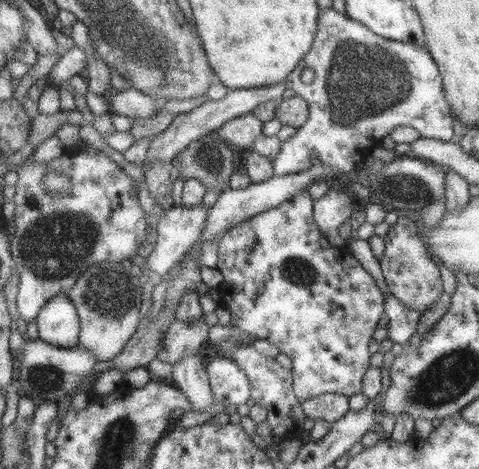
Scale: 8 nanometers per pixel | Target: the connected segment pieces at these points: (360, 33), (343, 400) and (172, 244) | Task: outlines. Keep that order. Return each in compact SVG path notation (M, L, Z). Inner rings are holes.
M330 7L320 12L319 32L301 63L300 69L294 69L286 77L285 83L296 95L305 98L309 104L309 115L305 124L288 141L281 141L280 152L272 161L274 175L300 174L312 168L312 152L318 154L324 166L338 172L352 173L371 154L371 142L383 140L396 126L412 126L418 130L421 138L442 142L456 138L443 80L426 46L377 36L364 24L350 19L348 14L340 14Z
M324 394L301 403L304 415L315 422L324 420L334 423L350 410L350 398L342 394Z
M203 201L190 208L174 206L164 214L161 214L157 227L158 237L156 247L146 259L149 272L153 271L163 277L182 258L185 258L185 254L187 254L188 250L191 250L191 246L201 239L208 215L209 208L206 207Z

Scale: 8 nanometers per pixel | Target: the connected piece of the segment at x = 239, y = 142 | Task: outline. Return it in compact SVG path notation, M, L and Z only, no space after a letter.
M252 113L227 120L217 128L222 141L238 150L252 150L254 141L263 134L263 122Z

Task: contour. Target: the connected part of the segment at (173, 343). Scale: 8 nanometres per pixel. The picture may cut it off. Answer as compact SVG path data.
M204 315L191 324L179 320L170 323L163 336L163 349L157 358L172 365L186 356L198 354L202 343L208 340L209 327L204 322Z

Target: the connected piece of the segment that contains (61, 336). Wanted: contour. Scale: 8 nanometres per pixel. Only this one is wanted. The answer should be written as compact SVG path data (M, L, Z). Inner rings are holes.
M62 293L54 297L44 307L37 321L41 338L46 342L64 348L74 348L80 344L80 311L70 294Z

